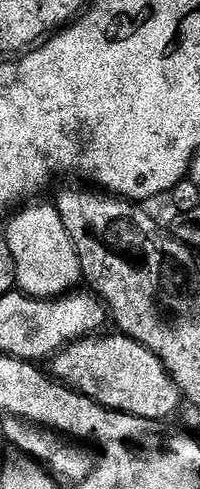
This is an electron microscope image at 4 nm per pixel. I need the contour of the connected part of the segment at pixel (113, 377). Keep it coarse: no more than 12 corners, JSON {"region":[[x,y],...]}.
{"region":[[89,334],[52,378],[109,411],[169,421],[183,396],[151,349]]}

